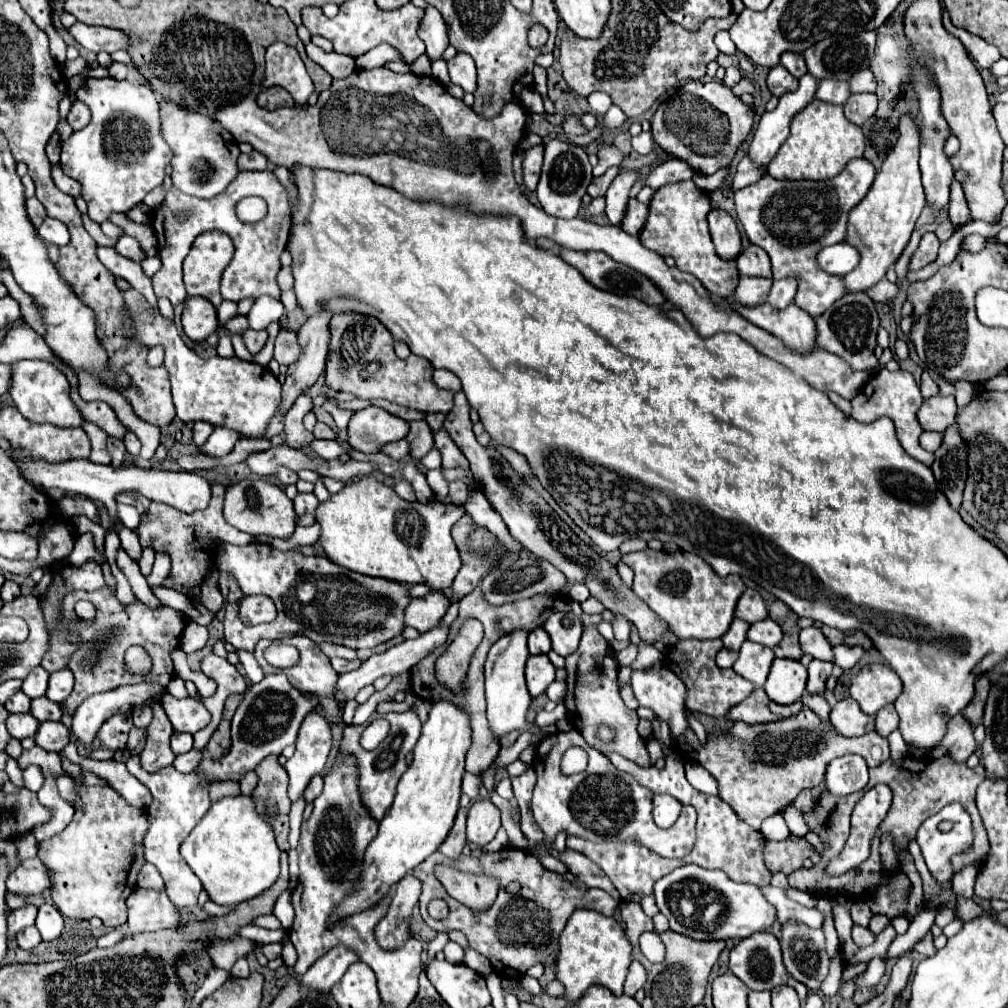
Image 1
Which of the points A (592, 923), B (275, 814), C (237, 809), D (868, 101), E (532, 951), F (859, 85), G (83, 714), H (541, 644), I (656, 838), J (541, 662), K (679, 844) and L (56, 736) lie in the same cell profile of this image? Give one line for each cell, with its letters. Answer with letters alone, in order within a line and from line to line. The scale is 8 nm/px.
A
B
C
D
E
F
G
H
I K
J
L

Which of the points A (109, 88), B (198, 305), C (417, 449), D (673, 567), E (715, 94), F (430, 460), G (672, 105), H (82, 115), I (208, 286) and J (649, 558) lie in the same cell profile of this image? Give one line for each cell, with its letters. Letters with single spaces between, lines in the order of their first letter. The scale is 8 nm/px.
A
B
C
D J
E G
F
H
I

